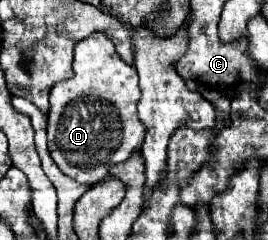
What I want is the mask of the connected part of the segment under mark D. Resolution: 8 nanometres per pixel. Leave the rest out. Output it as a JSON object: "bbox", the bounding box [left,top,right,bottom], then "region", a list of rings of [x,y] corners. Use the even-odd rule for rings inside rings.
{"bbox":[47,32,145,184],"region":[[[95,32],[89,38],[83,38],[75,44],[75,60],[73,60],[75,76],[71,80],[63,80],[53,86],[51,90],[51,110],[49,110],[49,124],[47,124],[47,140],[49,152],[55,164],[63,174],[77,180],[79,184],[97,184],[107,178],[109,168],[127,160],[133,152],[137,152],[145,138],[145,128],[137,118],[137,102],[141,96],[137,84],[137,72],[133,66],[123,64],[119,54],[115,52],[113,42]]]}

